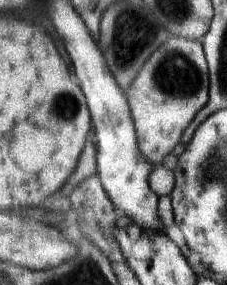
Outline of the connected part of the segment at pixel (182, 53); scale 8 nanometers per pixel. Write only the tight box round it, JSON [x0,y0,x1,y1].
[127,34,211,166]

